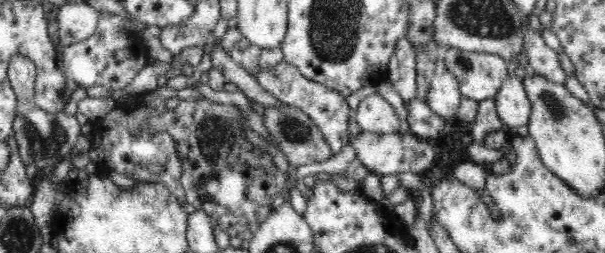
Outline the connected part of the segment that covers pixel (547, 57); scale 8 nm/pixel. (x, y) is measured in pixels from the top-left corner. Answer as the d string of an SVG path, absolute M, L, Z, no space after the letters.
M528 19L525 22L524 34L526 55L534 73L554 83L564 84L567 75L560 66L559 54L546 45L541 35L530 29Z

